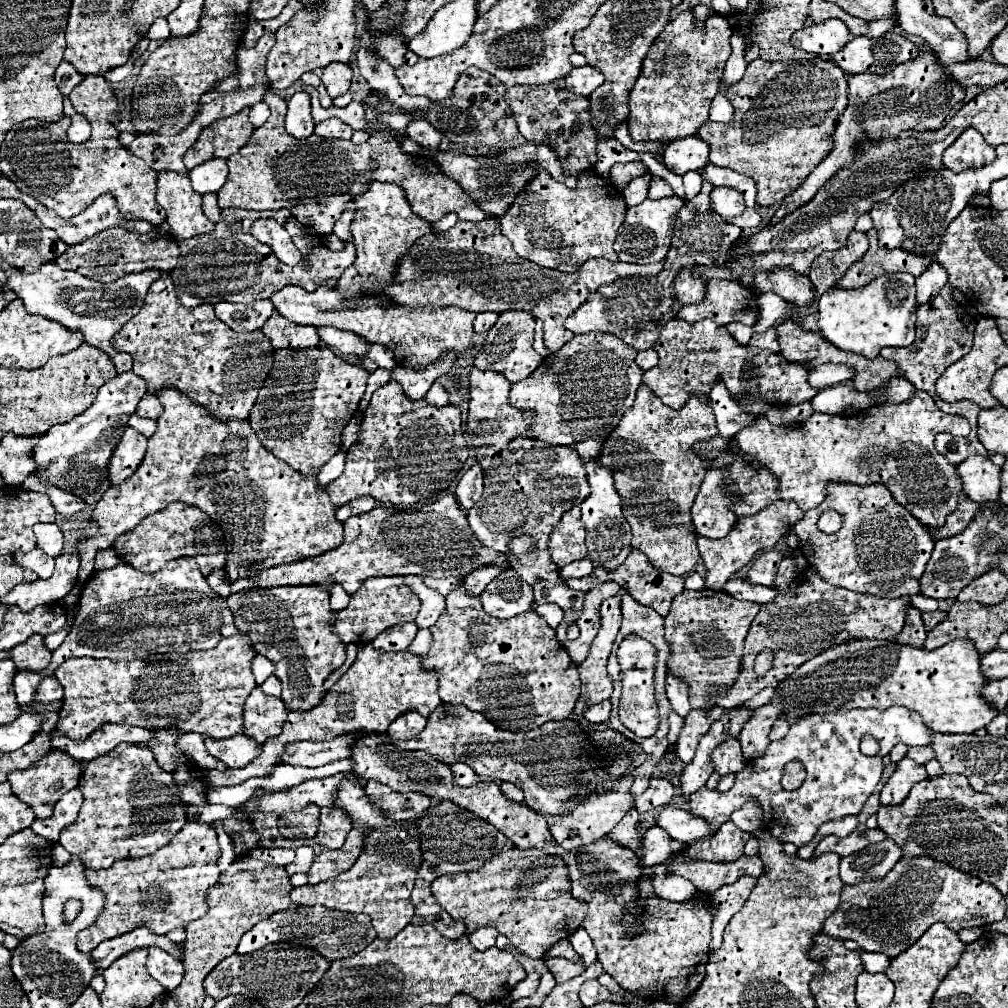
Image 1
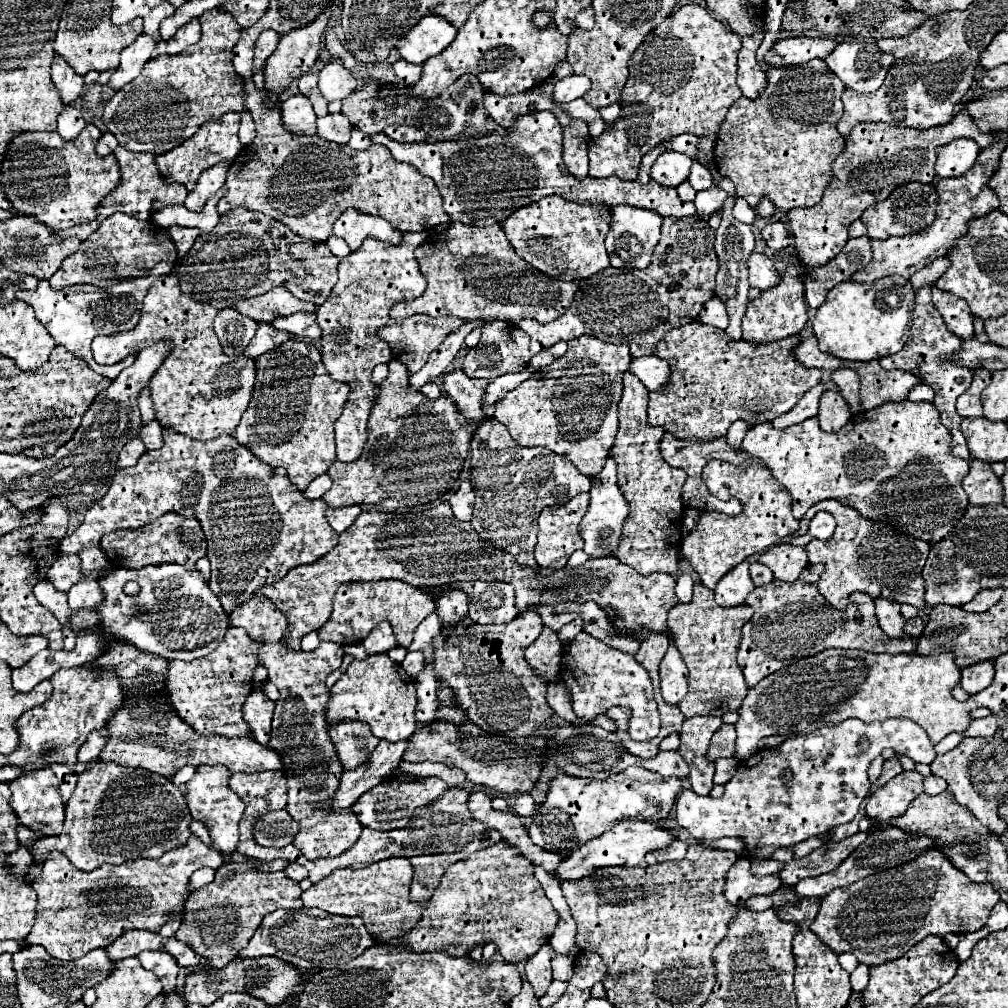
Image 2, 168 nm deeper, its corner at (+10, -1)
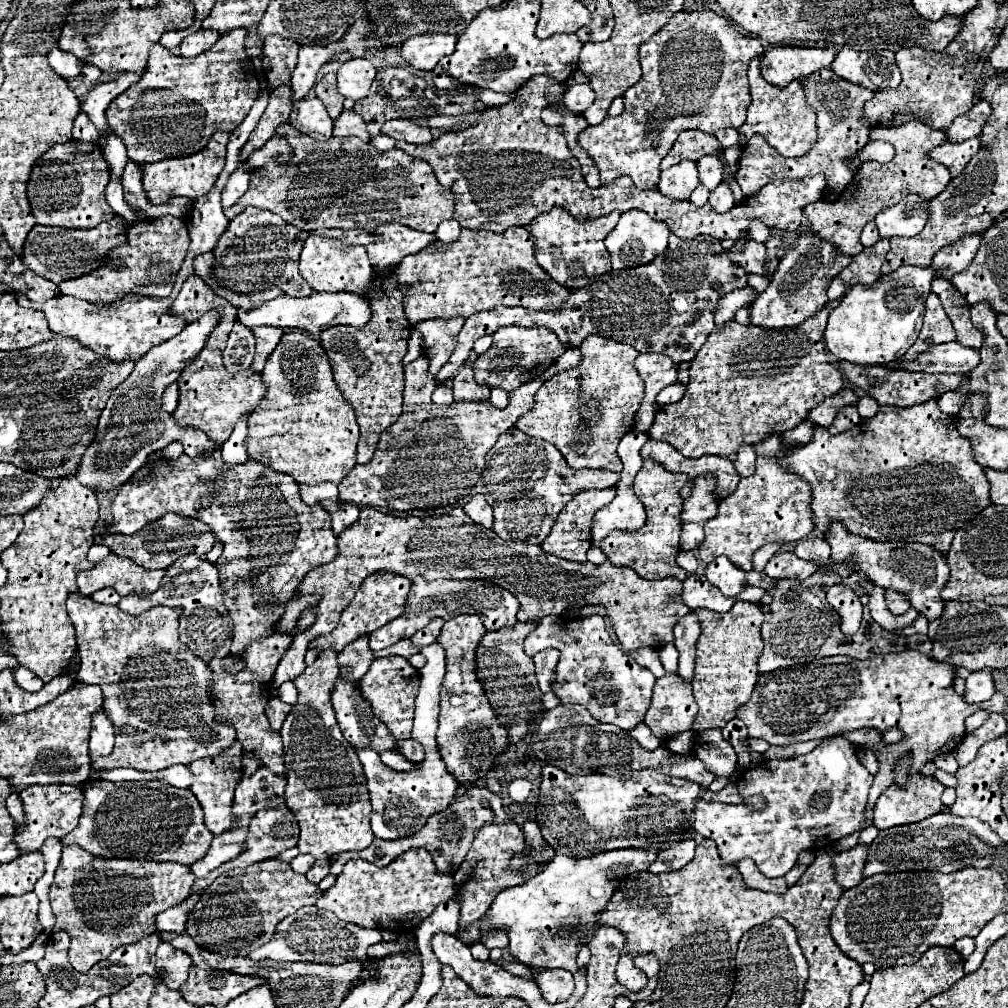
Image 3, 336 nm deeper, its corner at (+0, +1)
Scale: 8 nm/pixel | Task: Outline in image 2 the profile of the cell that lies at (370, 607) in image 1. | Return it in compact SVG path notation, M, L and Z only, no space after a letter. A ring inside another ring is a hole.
M372 581L372 583L344 583L334 595L334 609L330 619L318 629L320 641L332 641L338 645L360 643L378 623L390 621L400 647L410 647L414 641L414 627L418 627L430 613L436 611L436 603L422 593L422 589L410 587L404 581Z

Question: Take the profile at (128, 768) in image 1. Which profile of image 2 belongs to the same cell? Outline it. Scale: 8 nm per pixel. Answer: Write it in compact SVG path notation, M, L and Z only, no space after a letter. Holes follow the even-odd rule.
M94 761L92 769L78 777L78 785L66 803L62 835L40 839L34 845L34 857L42 859L50 851L60 851L82 871L92 871L104 863L158 859L188 841L190 823L186 799L170 779L144 769Z

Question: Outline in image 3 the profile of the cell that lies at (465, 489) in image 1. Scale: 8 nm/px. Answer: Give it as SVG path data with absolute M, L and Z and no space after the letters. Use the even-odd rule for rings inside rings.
M474 495L466 505L464 505L466 515L474 521L480 523L484 527L492 527L492 507L486 503L484 495Z

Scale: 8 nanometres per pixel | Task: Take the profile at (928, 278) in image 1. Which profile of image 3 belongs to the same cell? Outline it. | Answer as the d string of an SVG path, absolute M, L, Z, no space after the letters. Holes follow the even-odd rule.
M968 235L968 239L960 239L960 243L952 243L952 247L942 247L932 259L936 277L952 279L952 275L968 269L978 251L980 239L982 235Z

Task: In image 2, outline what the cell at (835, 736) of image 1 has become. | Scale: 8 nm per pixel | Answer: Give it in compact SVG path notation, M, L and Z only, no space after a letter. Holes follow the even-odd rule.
M846 719L834 727L816 729L810 735L790 737L776 749L754 753L738 765L734 777L724 785L726 791L720 799L682 791L676 799L678 825L688 829L698 841L740 837L750 859L772 859L772 853L780 847L792 847L852 821L872 785L866 773L868 765L886 747L926 765L936 757L926 731L918 729L910 719L874 721L870 725ZM862 739L870 743L866 751L858 751ZM786 769L792 773L790 781L782 781Z

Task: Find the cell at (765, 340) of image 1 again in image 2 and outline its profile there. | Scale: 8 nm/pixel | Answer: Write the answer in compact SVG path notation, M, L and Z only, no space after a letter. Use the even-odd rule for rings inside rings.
M800 259L790 261L786 267L786 273L780 277L780 283L774 289L762 291L760 297L748 303L748 311L742 319L742 339L754 341L754 343L770 343L770 341L796 335L804 329L808 321L808 305L804 301L806 273L808 273L808 267Z

